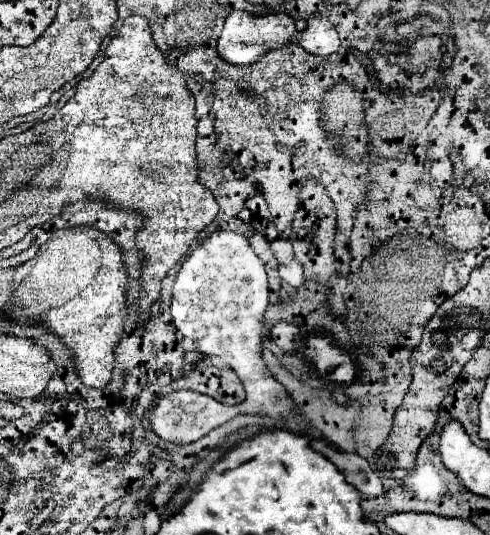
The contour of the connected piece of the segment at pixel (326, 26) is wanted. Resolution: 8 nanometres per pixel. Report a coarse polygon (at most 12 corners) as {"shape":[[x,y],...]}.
{"shape":[[327,18],[308,20],[297,44],[309,54],[329,56],[340,39]]}

